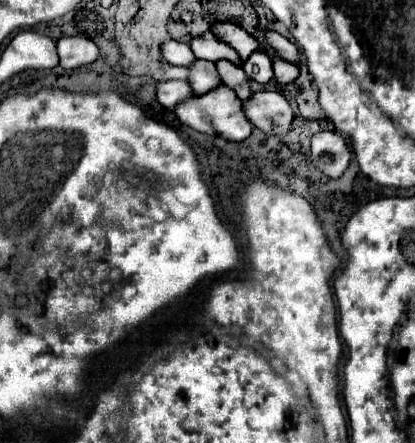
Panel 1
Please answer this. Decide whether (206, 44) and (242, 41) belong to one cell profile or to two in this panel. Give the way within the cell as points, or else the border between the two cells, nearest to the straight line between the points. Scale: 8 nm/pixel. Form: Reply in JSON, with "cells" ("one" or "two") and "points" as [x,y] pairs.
{"cells":"two","points":[[211,31],[220,40],[230,44],[240,55],[242,62]]}

